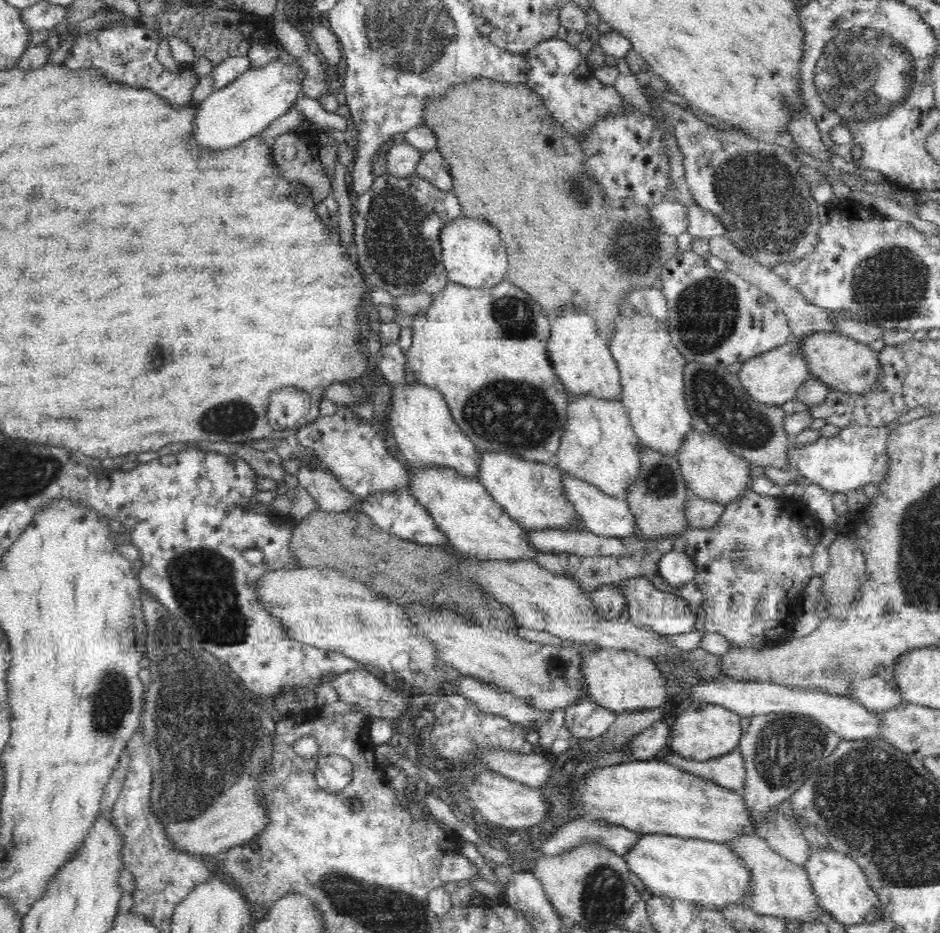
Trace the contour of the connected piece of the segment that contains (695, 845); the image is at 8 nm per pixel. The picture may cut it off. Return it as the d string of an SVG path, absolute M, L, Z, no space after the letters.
M660 833L644 834L624 859L651 896L696 902L718 912L723 912L730 904L748 907L754 896L750 867L734 849L722 843Z

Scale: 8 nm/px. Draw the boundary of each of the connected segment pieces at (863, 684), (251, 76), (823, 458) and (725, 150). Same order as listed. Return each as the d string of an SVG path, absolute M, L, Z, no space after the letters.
M882 678L858 679L853 698L858 700L865 708L878 714L898 709L905 704L900 690Z
M273 58L262 66L252 68L206 97L198 106L194 133L200 144L208 144L208 148L230 148L243 143L266 130L276 118L284 116L294 106L302 86L306 80L306 72L302 62Z
M852 423L842 427L838 436L820 436L816 442L804 448L796 448L796 445L791 444L788 460L804 474L806 484L817 484L831 494L848 494L854 490L867 492L871 486L882 486L888 480L890 434L888 425L878 427Z
M656 96L650 100L650 104L657 108L657 112L663 116L666 123L669 125L674 136L677 139L677 144L683 155L684 169L686 170L685 176L688 182L688 188L692 192L693 199L696 201L696 205L699 205L702 209L710 210L716 217L727 226L729 232L726 234L733 242L738 244L740 250L744 250L746 253L750 253L752 256L756 257L762 265L765 267L771 267L776 263L781 263L782 261L795 261L798 257L803 257L808 251L817 244L817 234L818 228L820 228L820 222L818 220L818 204L813 198L811 193L811 187L807 183L802 174L799 173L800 163L798 160L788 151L778 144L766 143L762 140L752 139L746 133L738 131L737 129L722 129L721 127L714 127L708 123L698 119L691 109L686 109L674 102L668 102L668 100L658 100Z

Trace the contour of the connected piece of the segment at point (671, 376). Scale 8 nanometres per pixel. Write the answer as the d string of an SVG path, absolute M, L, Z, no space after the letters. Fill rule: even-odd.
M627 313L624 320L616 322L616 334L608 346L620 369L622 403L639 442L666 456L678 456L694 428L686 402L684 372L688 362L672 343L666 324L651 316Z

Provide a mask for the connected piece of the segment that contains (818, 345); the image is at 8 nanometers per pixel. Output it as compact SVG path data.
M814 332L812 336L804 336L799 340L808 355L810 373L832 390L862 395L880 388L884 367L872 346L834 332Z

